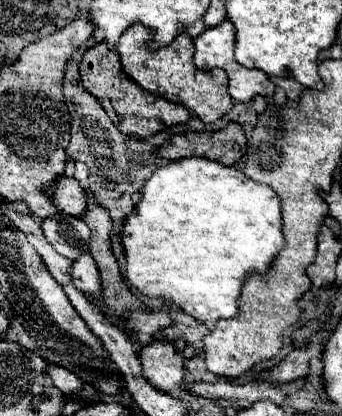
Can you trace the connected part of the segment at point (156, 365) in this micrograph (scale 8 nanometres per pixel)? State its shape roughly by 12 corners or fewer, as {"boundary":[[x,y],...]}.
{"boundary":[[170,342],[140,348],[144,378],[174,392],[184,360]]}

